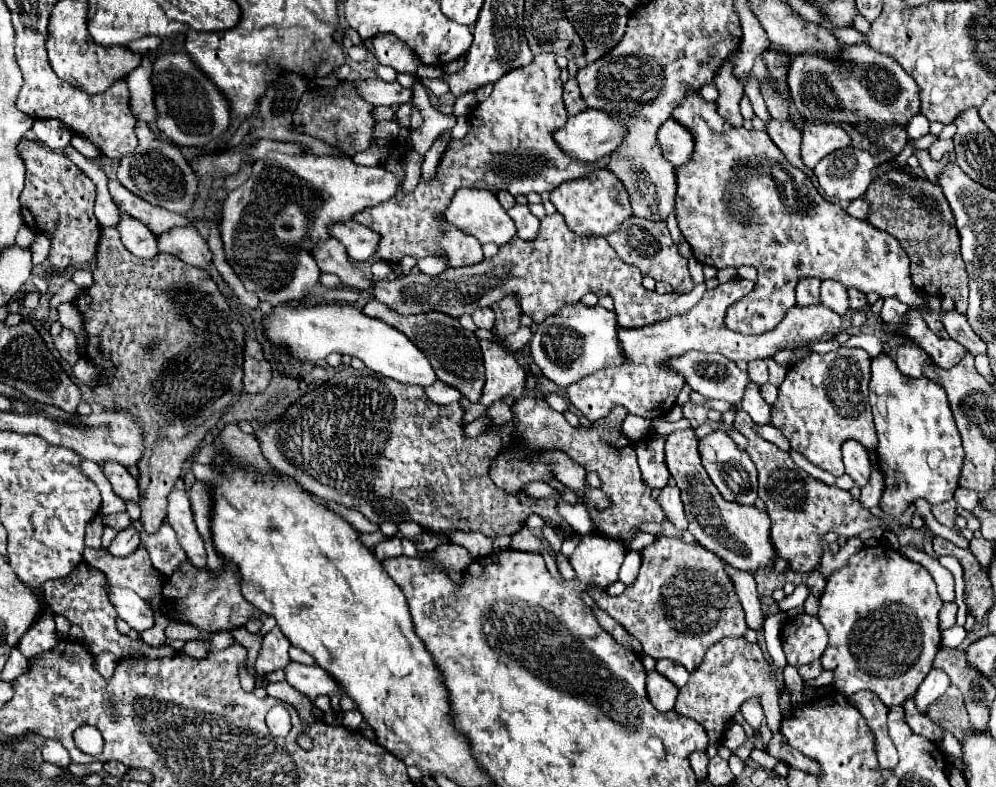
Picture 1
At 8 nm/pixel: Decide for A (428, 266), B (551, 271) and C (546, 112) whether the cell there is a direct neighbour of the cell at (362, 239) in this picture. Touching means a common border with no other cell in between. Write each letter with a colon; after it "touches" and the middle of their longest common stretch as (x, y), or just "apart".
A: apart
B: touches (344, 247)
C: touches (373, 231)

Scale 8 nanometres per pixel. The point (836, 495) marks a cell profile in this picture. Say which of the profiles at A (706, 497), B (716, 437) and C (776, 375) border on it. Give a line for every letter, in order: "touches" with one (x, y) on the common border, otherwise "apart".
A: touches (769, 532)
B: touches (755, 469)
C: apart

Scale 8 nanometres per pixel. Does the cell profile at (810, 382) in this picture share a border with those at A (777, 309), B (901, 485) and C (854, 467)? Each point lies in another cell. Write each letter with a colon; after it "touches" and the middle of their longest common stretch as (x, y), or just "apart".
A: apart
B: touches (870, 405)
C: touches (842, 445)

